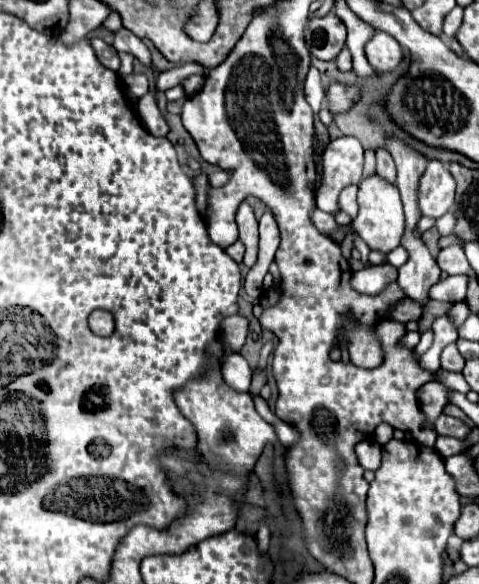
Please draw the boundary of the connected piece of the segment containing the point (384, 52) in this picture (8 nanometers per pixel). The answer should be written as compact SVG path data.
M376 30L374 36L364 46L366 58L370 66L378 72L394 70L402 62L402 48L400 44L386 32Z

